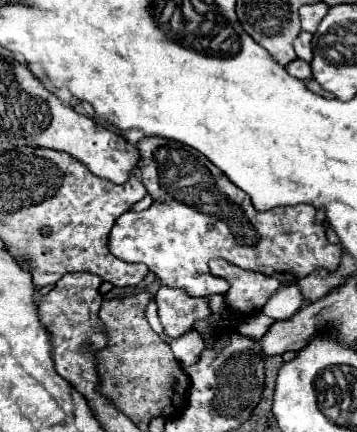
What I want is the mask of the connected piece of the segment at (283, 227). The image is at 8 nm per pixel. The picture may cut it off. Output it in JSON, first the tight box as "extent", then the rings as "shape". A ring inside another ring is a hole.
{"extent":[109,136,341,296],"shape":[[[145,136],[137,144],[139,150],[139,178],[153,198],[153,204],[143,212],[127,212],[115,220],[109,236],[109,250],[113,256],[125,262],[141,262],[149,266],[157,278],[169,288],[183,288],[191,296],[223,294],[225,282],[209,274],[209,260],[221,258],[237,268],[261,272],[279,278],[281,284],[291,284],[307,276],[311,270],[323,266],[335,270],[341,256],[341,246],[329,244],[325,228],[317,222],[317,210],[311,204],[297,204],[285,208],[273,208],[265,212],[253,210],[249,196],[233,186],[221,170],[217,170],[203,154],[183,148],[179,142],[171,142],[161,136]]]}

